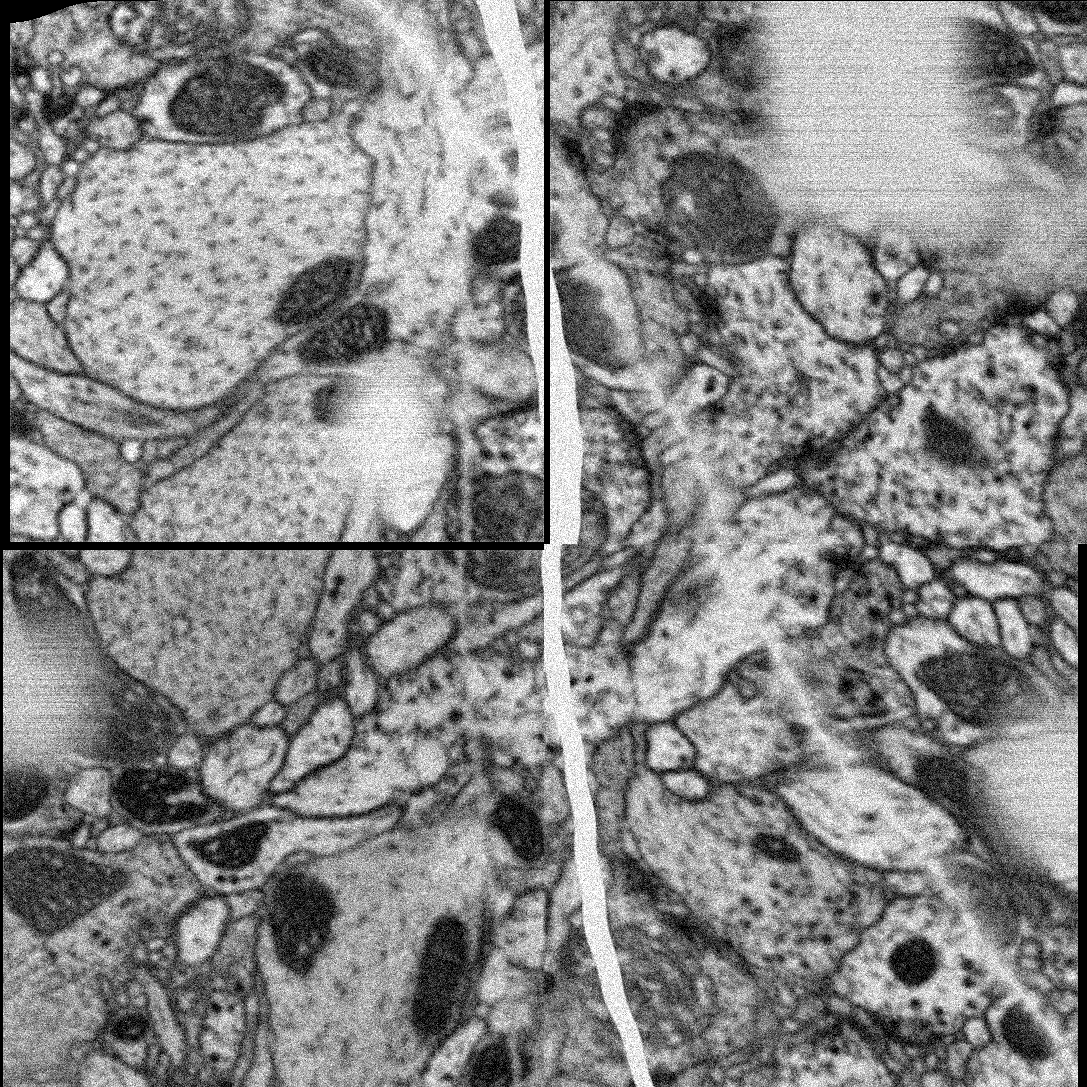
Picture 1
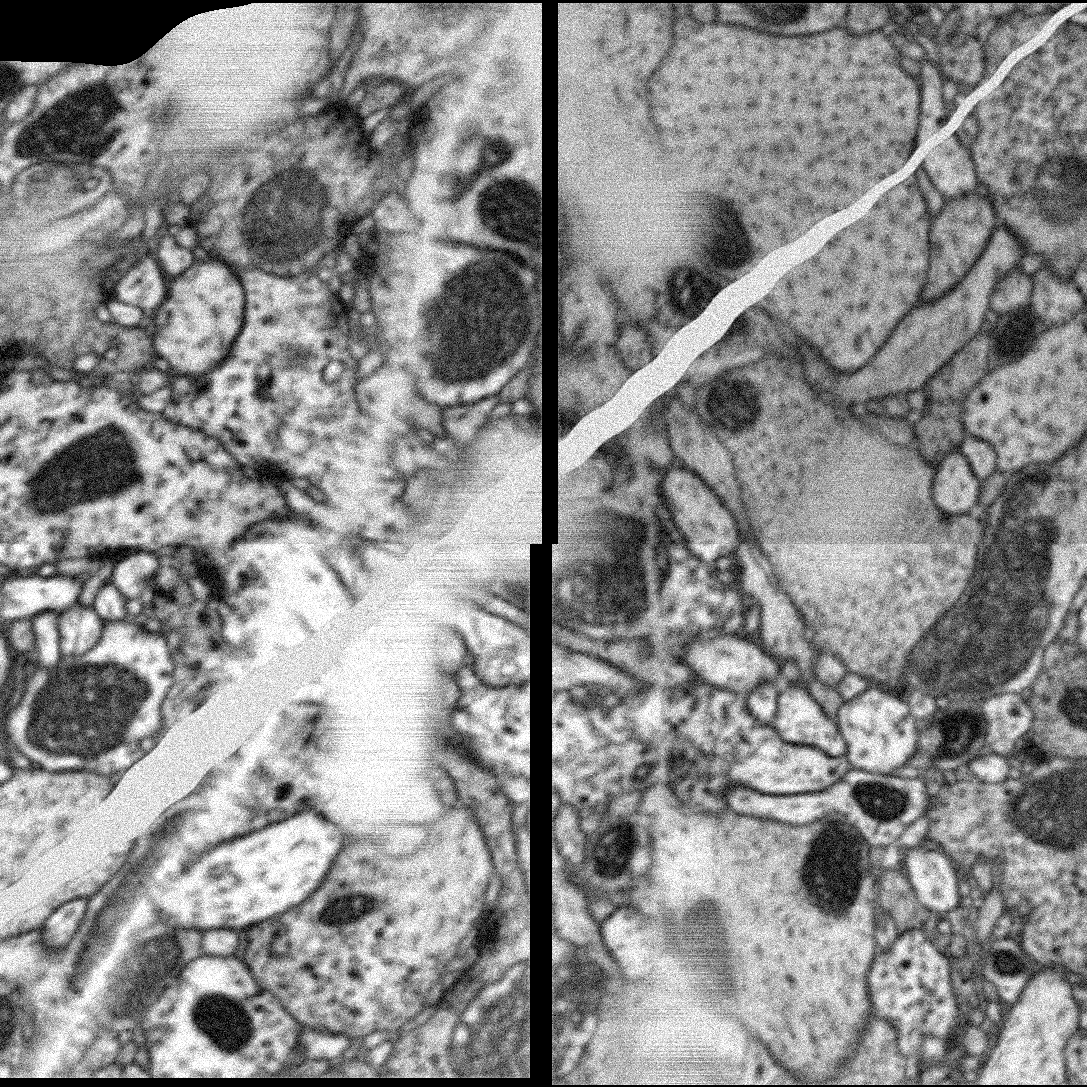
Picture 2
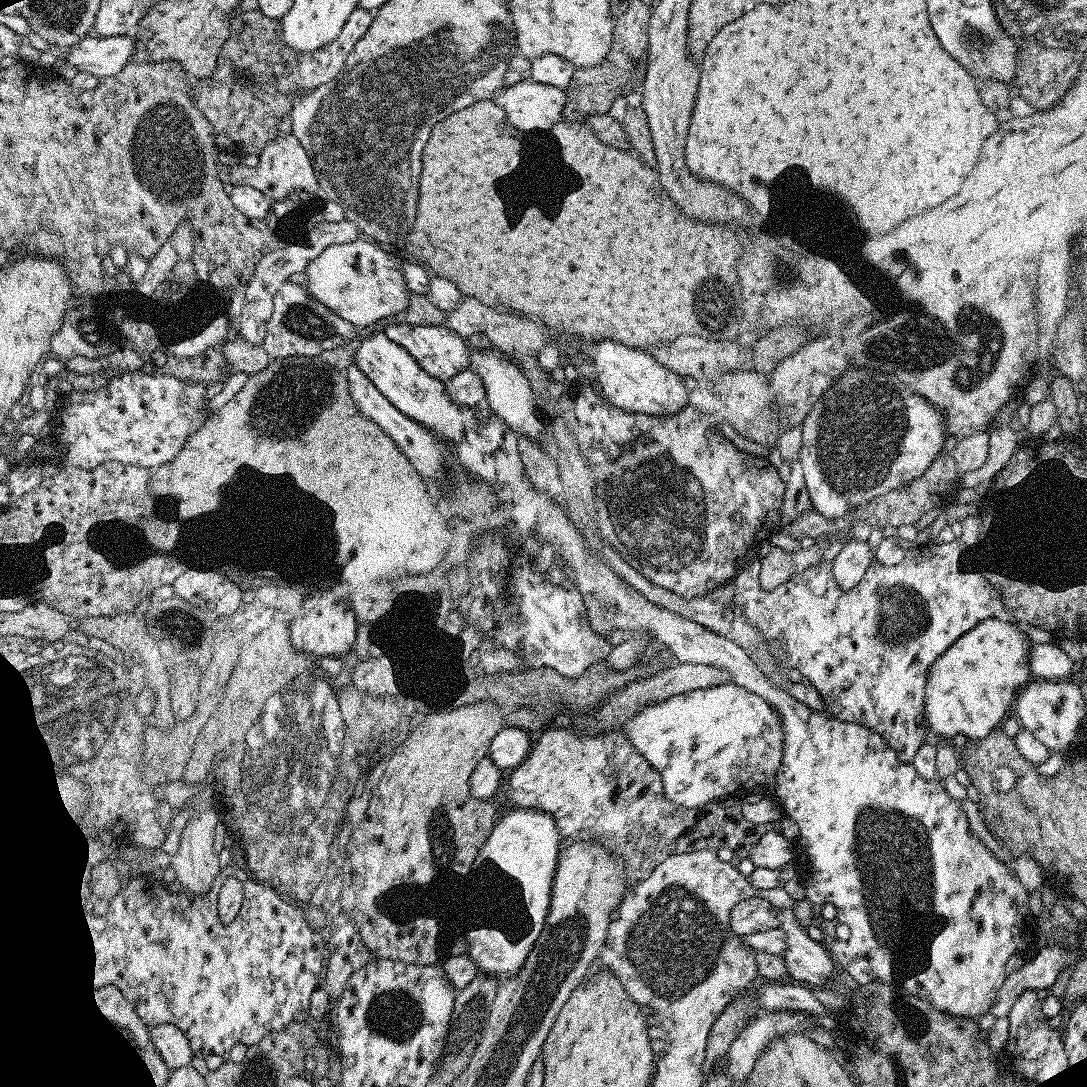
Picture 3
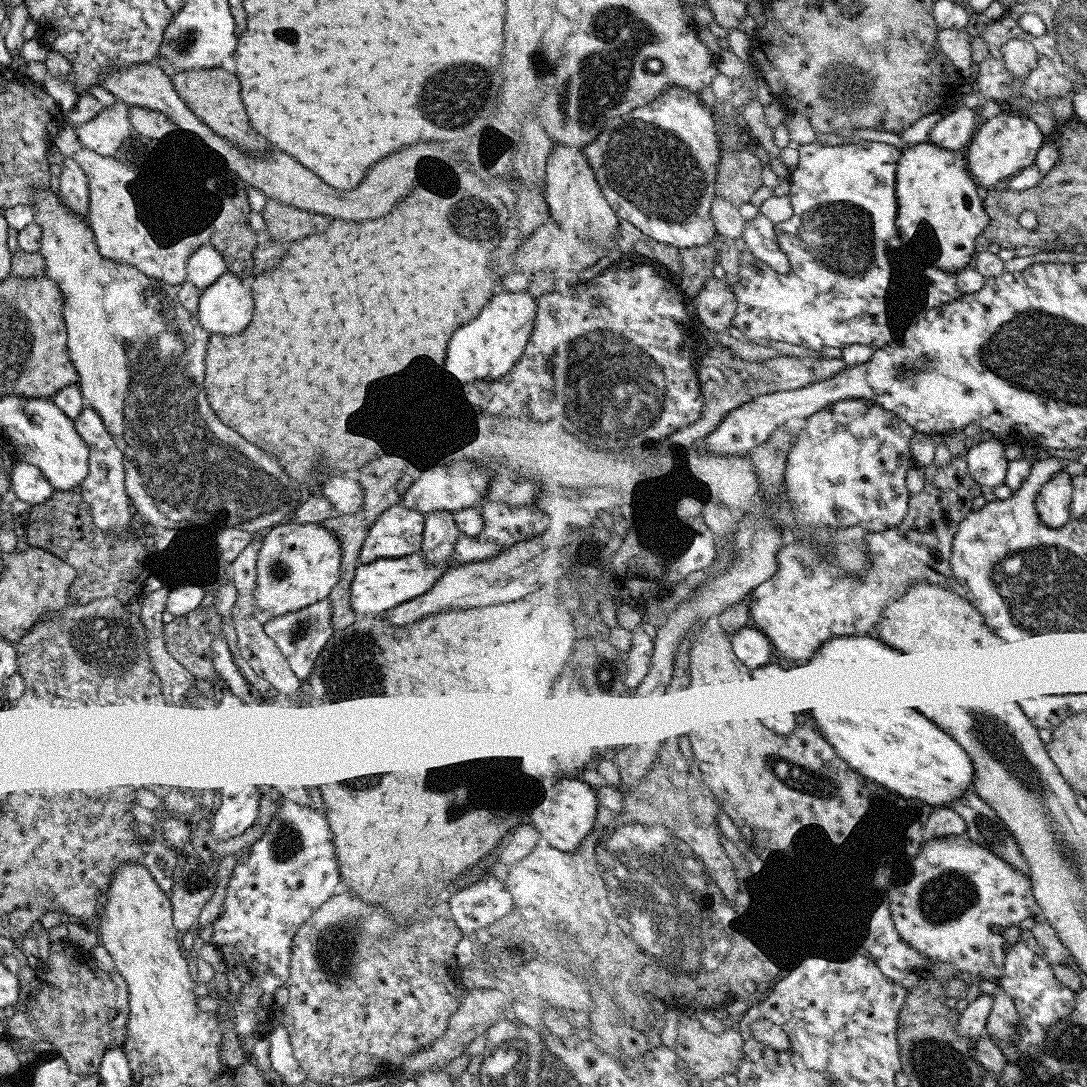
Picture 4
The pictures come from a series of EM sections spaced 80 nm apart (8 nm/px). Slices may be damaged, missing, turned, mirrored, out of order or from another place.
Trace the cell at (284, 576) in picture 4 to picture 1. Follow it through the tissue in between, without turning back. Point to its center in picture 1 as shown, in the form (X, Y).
(236, 771)

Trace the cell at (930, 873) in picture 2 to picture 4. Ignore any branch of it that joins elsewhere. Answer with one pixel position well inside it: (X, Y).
(239, 811)

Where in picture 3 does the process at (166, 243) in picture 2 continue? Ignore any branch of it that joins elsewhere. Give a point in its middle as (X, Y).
(1047, 663)

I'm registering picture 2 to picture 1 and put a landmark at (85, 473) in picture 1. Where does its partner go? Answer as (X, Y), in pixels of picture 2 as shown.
(955, 415)

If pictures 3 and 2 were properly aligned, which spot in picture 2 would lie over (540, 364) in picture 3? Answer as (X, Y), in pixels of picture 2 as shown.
(757, 622)

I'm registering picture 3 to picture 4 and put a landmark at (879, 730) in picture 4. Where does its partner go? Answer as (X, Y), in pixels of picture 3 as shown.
(518, 866)

